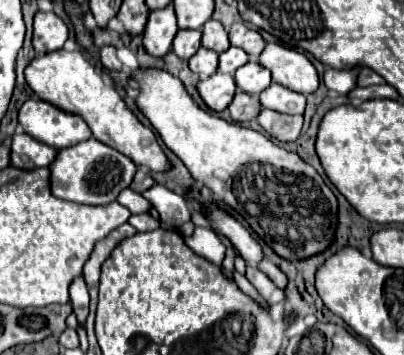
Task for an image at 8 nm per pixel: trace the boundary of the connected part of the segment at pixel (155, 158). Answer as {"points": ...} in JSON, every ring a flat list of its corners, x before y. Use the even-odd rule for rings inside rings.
{"points":[[56,50,44,56,36,56,26,66,24,74,28,86,36,92,38,98,52,102,54,106,60,106,62,110,68,110,72,114,80,114,90,124,94,138,126,154,130,160,134,160,134,164,144,164,152,172,164,172,170,168,154,132,146,128,132,110,128,110,116,88,102,80,102,76,80,50],[54,92,58,96,52,96]]}

